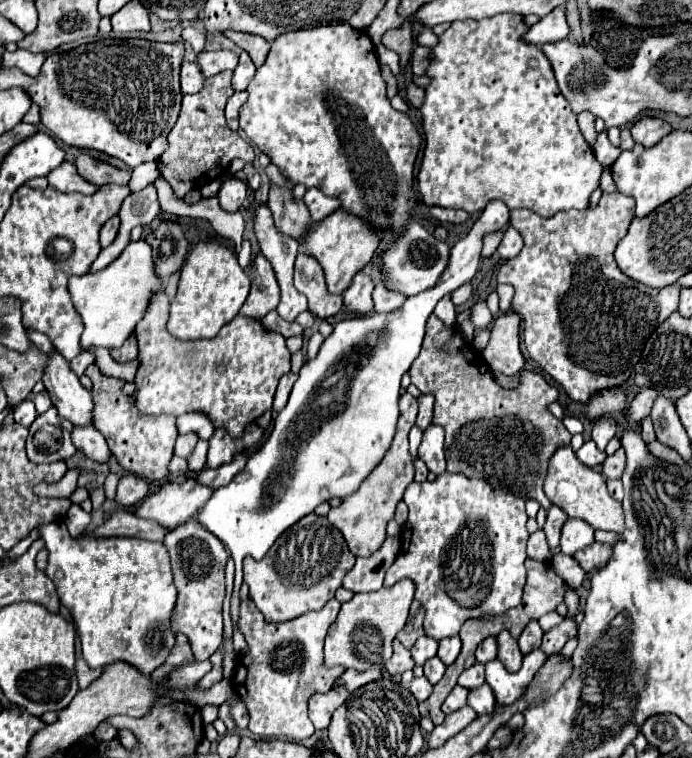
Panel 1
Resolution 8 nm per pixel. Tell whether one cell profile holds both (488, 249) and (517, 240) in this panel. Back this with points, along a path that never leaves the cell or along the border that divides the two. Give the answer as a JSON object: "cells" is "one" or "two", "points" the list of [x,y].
{"cells":"two","points":[[496,254],[498,246],[501,244],[501,241],[504,237],[504,230]]}

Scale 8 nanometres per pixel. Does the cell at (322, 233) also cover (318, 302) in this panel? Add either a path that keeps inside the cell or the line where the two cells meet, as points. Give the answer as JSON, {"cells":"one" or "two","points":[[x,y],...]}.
{"cells":"two","points":[[300,252],[308,253],[309,255],[312,255],[315,259],[317,259],[317,261],[319,261],[325,274],[327,291],[330,294],[342,296]]}

